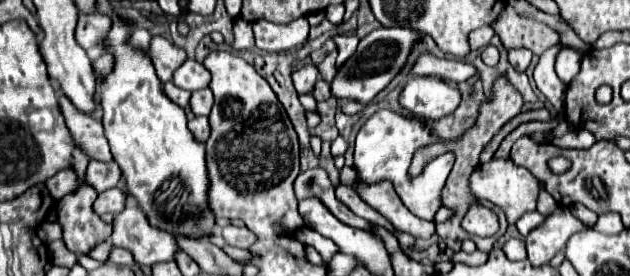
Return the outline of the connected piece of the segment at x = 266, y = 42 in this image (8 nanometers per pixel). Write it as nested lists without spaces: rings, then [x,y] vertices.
[[[301,16],[283,26],[259,20],[253,24],[253,32],[255,32],[255,42],[259,50],[289,52],[289,50],[301,48],[307,42],[309,22],[307,22],[307,16]]]

